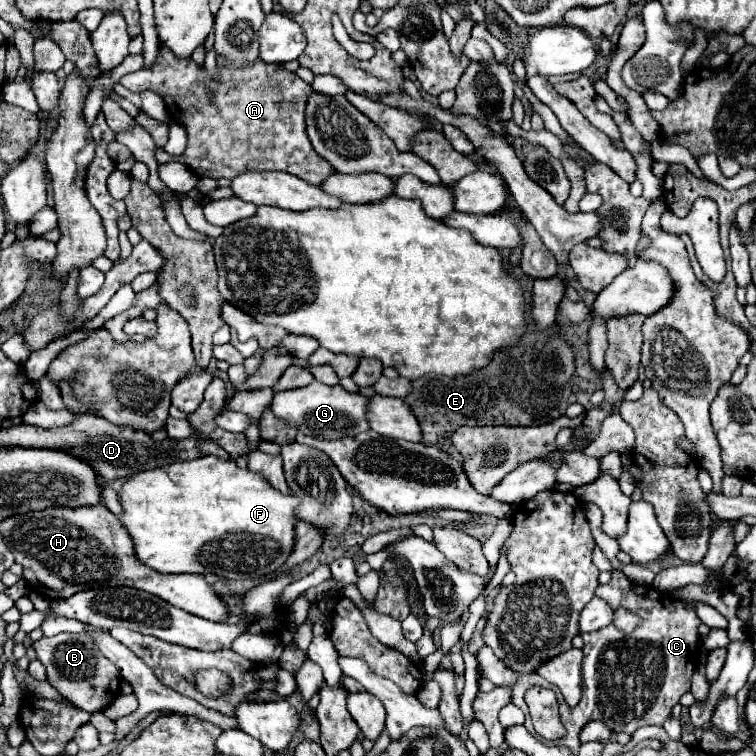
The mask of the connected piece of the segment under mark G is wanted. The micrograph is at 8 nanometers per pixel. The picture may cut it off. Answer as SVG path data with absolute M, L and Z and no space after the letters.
M313 380L305 388L295 388L291 392L277 392L271 402L271 408L277 418L287 420L303 434L325 440L337 440L343 436L357 436L361 432L367 432L369 430L369 420L365 416L367 406L369 398L361 396L359 392L347 392L341 384L327 386L319 384L317 380Z

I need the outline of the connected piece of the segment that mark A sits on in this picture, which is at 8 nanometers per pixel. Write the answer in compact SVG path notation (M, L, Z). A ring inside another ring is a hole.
M177 58L177 70L175 64L169 64L171 60L157 60L151 69L140 69L121 78L120 83L133 90L133 92L145 92L151 90L159 94L167 106L177 108L175 118L179 124L187 128L189 144L183 156L169 155L163 148L155 148L155 158L158 164L177 161L187 164L197 176L201 178L235 178L245 172L265 172L265 170L283 170L293 176L299 176L311 184L323 184L331 174L335 174L335 168L329 166L329 162L309 146L309 138L305 132L305 106L307 106L307 92L311 94L311 86L297 78L293 72L279 70L273 64L265 64L263 60L257 60L247 70L235 70L219 68L221 82L209 80L203 66L197 66L193 60L179 60ZM215 96L215 102L209 98Z

